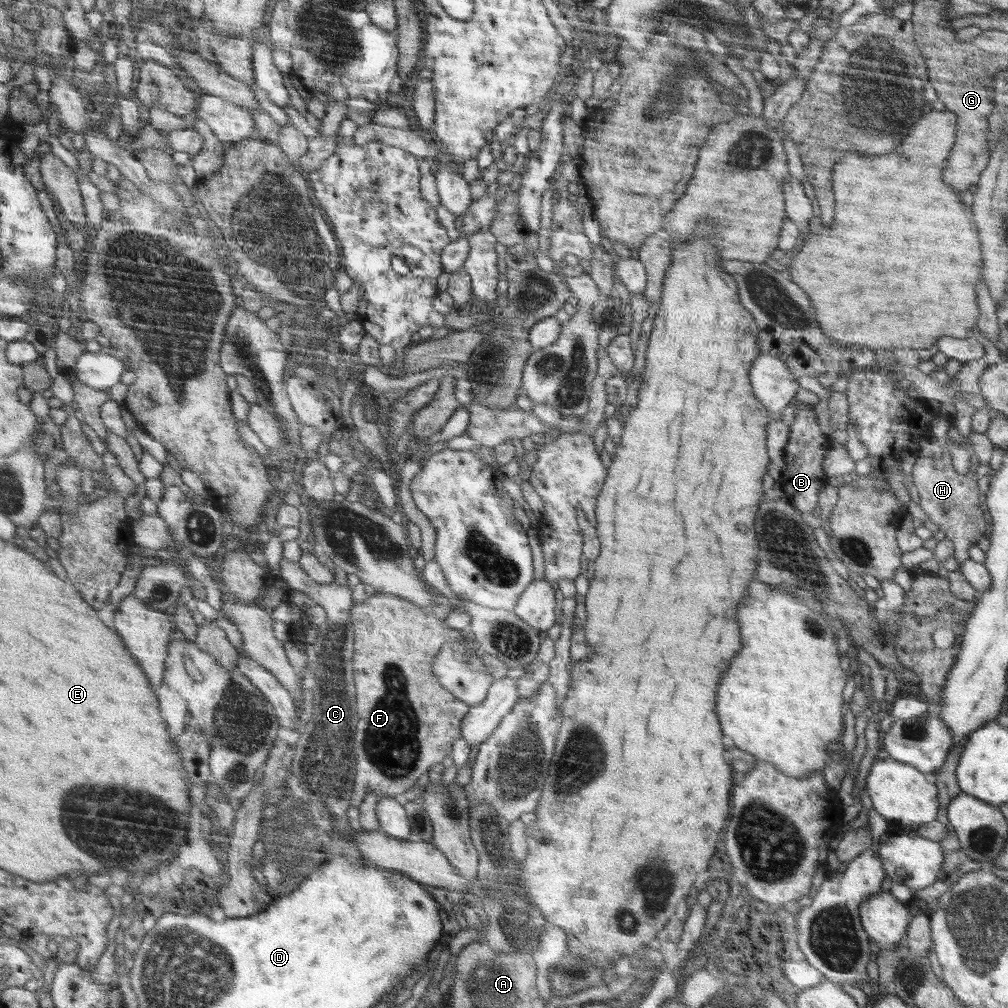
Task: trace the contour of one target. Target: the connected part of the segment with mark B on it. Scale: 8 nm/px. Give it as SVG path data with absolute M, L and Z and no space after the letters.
M798 408L794 422L789 426L789 441L785 448L785 467L777 482L778 490L796 509L811 514L818 508L818 500L822 500L822 488L832 483L832 478L823 473L824 458L834 446L832 435L822 432L822 416L818 416L818 408Z

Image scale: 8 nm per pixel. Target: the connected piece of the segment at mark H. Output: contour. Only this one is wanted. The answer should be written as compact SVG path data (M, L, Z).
M943 452L939 460L917 456L912 468L913 483L916 485L920 498L919 504L930 520L939 526L939 530L946 534L945 538L953 542L953 556L958 565L969 559L970 545L976 545L988 528L980 508L980 489L978 489L978 479L975 475L978 459L972 455L971 460L972 466L963 475L956 472L948 452Z

